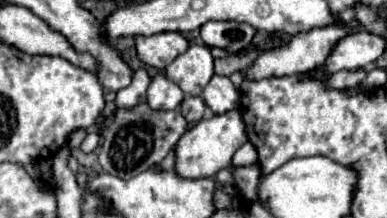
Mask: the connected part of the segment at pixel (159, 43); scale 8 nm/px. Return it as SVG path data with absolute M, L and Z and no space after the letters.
M156 33L148 37L136 37L138 59L148 67L156 67L164 71L168 63L172 63L184 49L188 49L188 41L180 33Z

